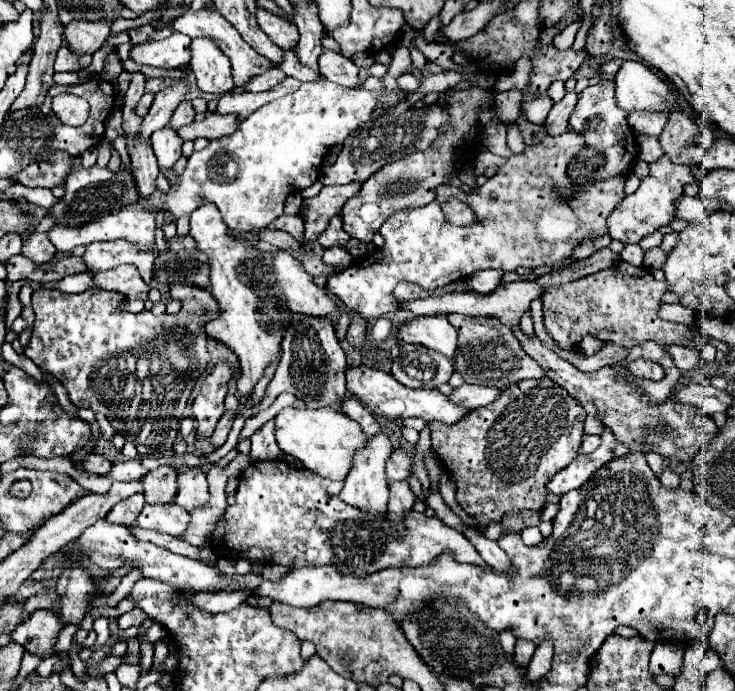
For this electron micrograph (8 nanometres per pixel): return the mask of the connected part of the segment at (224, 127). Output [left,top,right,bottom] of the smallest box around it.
[178,115,238,141]

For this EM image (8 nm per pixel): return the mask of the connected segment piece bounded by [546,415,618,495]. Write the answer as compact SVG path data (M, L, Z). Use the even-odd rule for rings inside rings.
M597 415L596 419L603 427L604 433L601 435L600 447L598 447L594 453L588 453L588 455L578 453L576 459L574 459L568 467L560 469L560 471L548 481L548 485L546 485L548 493L564 495L564 493L568 493L568 491L572 491L572 489L580 489L580 487L590 479L590 475L592 475L594 471L598 471L602 465L606 465L608 461L612 461L614 449L616 449L618 441L616 441L616 437L612 437L612 431L602 424Z

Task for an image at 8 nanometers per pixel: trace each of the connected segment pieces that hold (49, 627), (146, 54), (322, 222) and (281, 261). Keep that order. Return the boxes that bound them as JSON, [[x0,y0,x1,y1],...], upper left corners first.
[[10,609,60,657],[130,31,190,69],[300,181,360,241],[272,251,338,325]]

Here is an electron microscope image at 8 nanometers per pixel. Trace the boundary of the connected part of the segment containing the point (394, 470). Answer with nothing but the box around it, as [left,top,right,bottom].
[386,451,410,481]

